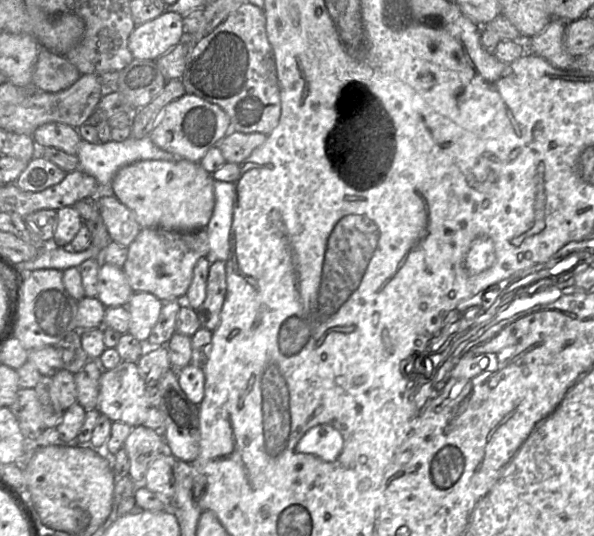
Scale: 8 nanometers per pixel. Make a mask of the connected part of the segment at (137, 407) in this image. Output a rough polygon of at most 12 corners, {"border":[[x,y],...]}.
{"border":[[137,363],[102,371],[97,409],[143,425],[147,386]]}

